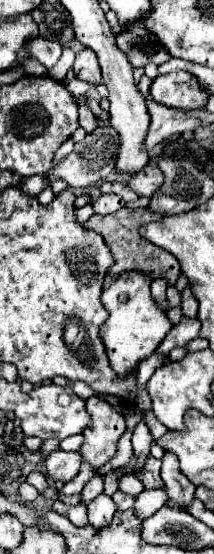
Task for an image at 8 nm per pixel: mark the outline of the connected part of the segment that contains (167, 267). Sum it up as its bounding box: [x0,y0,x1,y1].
[84,206,180,286]

